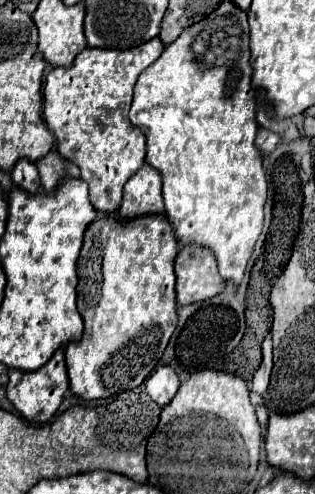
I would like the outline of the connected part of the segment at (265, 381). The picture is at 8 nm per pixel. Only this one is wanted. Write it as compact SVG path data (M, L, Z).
M266 336L262 344L262 364L252 378L252 392L258 392L262 396L268 390L270 374L272 374L272 338Z

